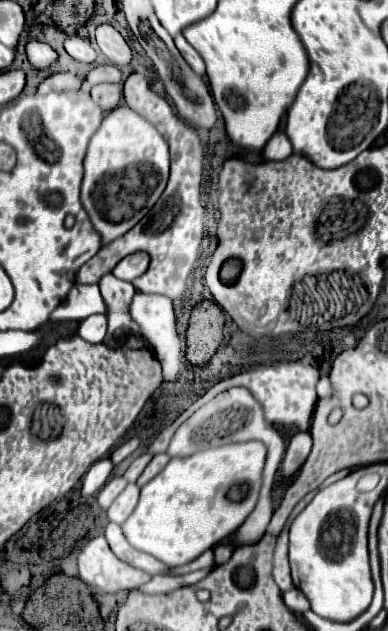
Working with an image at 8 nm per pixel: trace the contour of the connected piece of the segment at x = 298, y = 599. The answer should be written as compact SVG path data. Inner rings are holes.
M290 589L284 593L284 603L294 611L294 613L304 613L310 609L310 603L306 599L306 595L298 589Z

